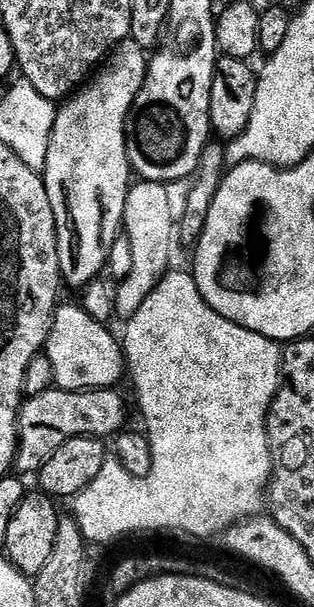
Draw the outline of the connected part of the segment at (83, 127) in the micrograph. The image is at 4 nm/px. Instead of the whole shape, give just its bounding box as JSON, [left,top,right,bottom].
[42,38,149,289]

